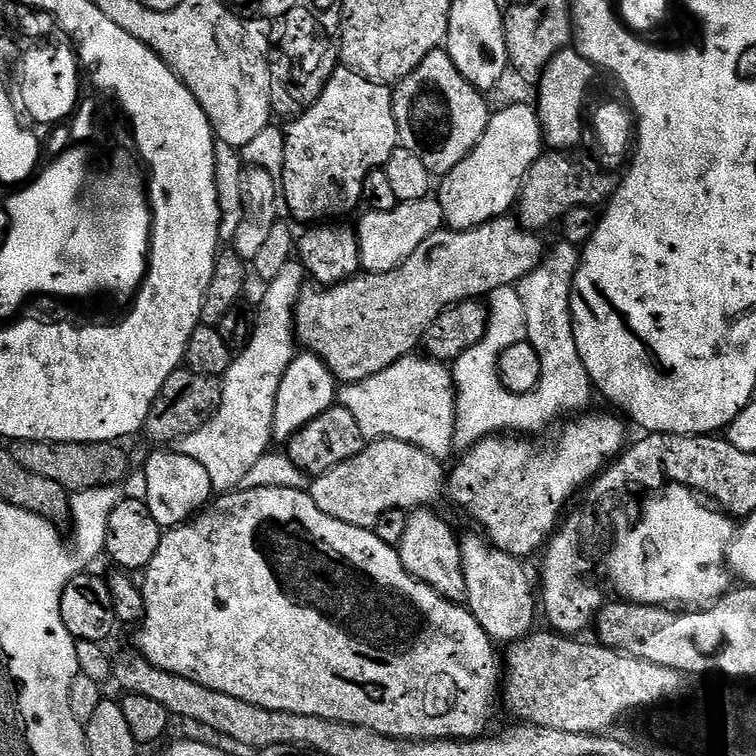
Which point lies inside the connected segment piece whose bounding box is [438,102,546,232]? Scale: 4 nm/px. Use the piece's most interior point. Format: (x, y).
(486, 184)

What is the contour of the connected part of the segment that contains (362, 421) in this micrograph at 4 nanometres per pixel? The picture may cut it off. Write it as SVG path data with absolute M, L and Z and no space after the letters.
M420 354L403 356L361 383L343 385L338 392L338 404L354 414L365 441L406 442L441 462L454 452L456 387L451 371L439 360Z

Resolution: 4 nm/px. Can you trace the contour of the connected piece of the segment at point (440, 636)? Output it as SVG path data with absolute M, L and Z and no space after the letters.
M245 488L233 490L220 495L211 501L199 514L192 517L187 524L178 528L169 528L161 535L158 554L149 562L146 569L146 586L144 594L144 618L142 623L135 629L135 651L146 658L158 668L170 674L178 674L182 678L190 678L190 682L198 682L210 690L218 690L222 694L230 694L230 698L238 698L242 702L250 702L259 708L285 712L286 714L300 714L302 716L317 716L323 720L337 720L339 724L353 724L359 728L369 728L371 732L377 732L383 736L392 736L396 740L475 740L485 735L484 727L492 716L492 707L498 704L498 697L502 692L502 660L496 657L497 645L482 630L482 626L475 620L471 612L464 604L455 604L446 598L442 598L430 586L418 582L402 566L402 558L395 547L386 545L375 536L372 528L359 528L350 526L346 522L338 522L338 518L330 518L330 514L322 514L314 502L311 491L286 490L285 488Z

